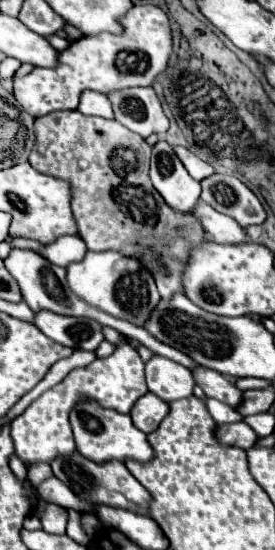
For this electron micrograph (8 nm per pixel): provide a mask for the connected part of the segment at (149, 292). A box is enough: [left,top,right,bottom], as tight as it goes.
[67,251,161,327]

